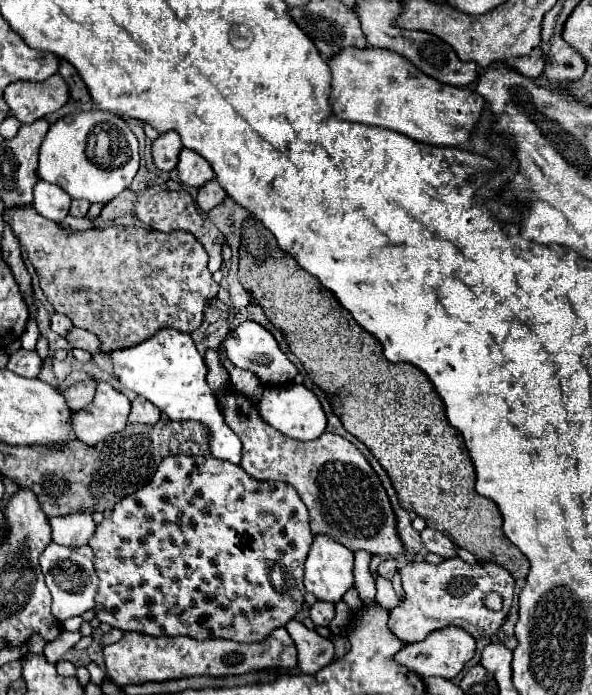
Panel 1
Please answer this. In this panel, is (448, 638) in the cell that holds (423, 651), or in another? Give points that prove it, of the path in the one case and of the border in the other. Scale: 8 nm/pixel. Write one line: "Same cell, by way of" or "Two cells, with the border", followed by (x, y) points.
Same cell, by way of (435, 642)

